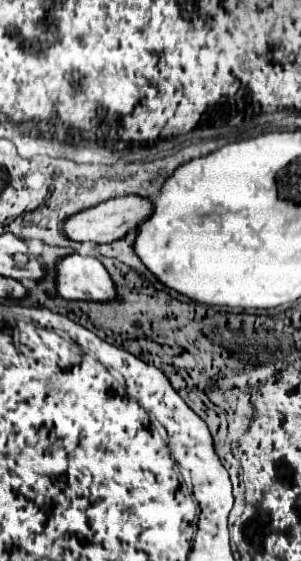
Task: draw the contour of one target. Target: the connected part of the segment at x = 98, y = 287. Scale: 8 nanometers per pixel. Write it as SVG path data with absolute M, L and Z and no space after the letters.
M72 254L58 262L58 294L66 300L112 302L116 286L98 258Z

